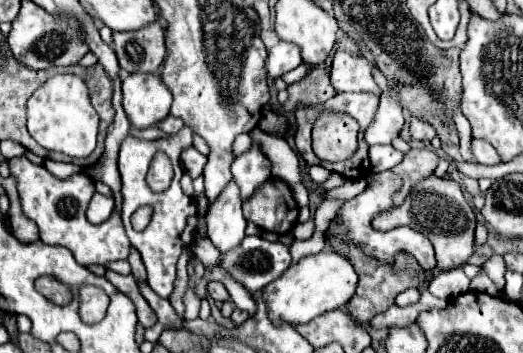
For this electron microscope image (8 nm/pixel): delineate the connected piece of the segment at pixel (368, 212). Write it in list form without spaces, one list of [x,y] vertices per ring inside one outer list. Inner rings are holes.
[[[386,170],[386,172],[380,172],[380,174],[372,174],[374,176],[374,186],[372,188],[366,188],[362,194],[358,194],[356,198],[348,200],[336,214],[336,218],[346,226],[346,240],[358,244],[366,254],[382,260],[382,262],[392,262],[394,254],[396,252],[408,252],[412,254],[418,264],[424,268],[424,270],[432,270],[436,266],[436,258],[434,258],[434,250],[432,250],[432,244],[428,242],[428,238],[424,238],[424,234],[416,234],[416,230],[410,230],[408,226],[398,226],[398,228],[392,228],[388,232],[380,232],[372,226],[372,220],[374,216],[394,208],[394,202],[392,202],[392,196],[402,188],[402,178],[392,172],[392,170]]]

